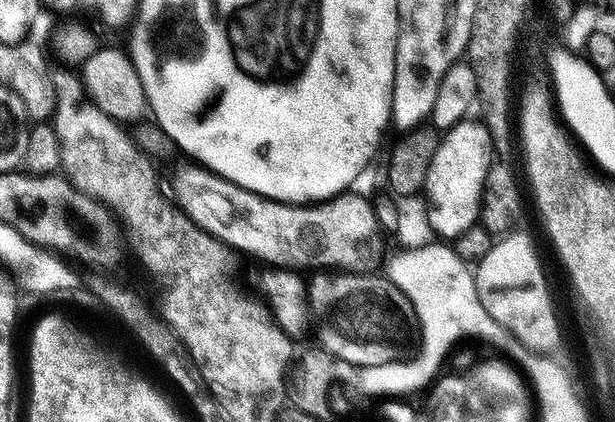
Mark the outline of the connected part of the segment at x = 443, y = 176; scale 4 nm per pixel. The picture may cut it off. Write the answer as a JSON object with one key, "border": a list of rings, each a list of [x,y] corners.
{"border":[[[463,119],[443,132],[434,161],[430,161],[430,173],[426,173],[423,194],[428,195],[428,223],[444,241],[455,241],[466,229],[477,226],[486,173],[494,162],[491,134],[483,122],[474,119]]]}

